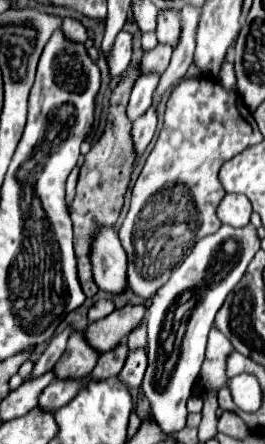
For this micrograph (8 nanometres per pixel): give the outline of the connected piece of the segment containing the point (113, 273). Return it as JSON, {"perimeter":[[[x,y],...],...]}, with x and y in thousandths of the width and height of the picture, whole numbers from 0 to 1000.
{"perimeter":[[[400,509],[355,527],[340,595],[370,649],[423,662],[445,662],[475,649],[475,568],[430,514]]]}

